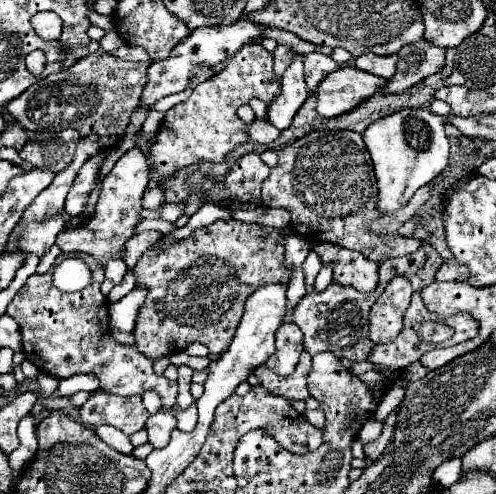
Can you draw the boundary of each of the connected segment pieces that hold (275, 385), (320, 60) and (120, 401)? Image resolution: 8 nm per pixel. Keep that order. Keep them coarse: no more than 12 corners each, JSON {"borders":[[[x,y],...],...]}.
{"borders":[[[301,353],[287,377],[265,363],[255,369],[261,385],[285,399],[307,399],[311,355]],[[323,53],[305,55],[305,81],[309,91],[339,65]],[[91,391],[79,407],[83,425],[109,423],[125,435],[143,429],[141,395]]]}

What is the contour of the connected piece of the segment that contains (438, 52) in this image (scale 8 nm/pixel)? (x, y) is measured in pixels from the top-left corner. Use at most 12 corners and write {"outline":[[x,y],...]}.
{"outline":[[427,39],[403,45],[379,93],[403,93],[441,71],[445,49]]}

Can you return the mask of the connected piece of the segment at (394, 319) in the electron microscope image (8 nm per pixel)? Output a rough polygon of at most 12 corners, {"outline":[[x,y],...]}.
{"outline":[[395,275],[369,311],[369,339],[391,343],[413,289]]}

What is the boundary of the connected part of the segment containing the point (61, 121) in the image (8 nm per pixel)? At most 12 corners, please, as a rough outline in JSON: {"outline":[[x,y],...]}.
{"outline":[[91,53],[5,109],[119,143],[149,61]]}

